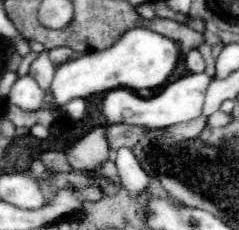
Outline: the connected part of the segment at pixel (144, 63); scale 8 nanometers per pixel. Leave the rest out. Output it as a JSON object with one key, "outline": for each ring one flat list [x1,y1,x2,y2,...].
{"outline":[[142,26,130,28,112,46,88,52,86,56,70,64,62,64,56,70,56,78,52,82,54,104,64,106,72,98,88,98,92,94,102,94,114,88,130,88,130,90,158,88,172,74,178,56,180,56,178,46,172,40,164,38,162,34]]}

